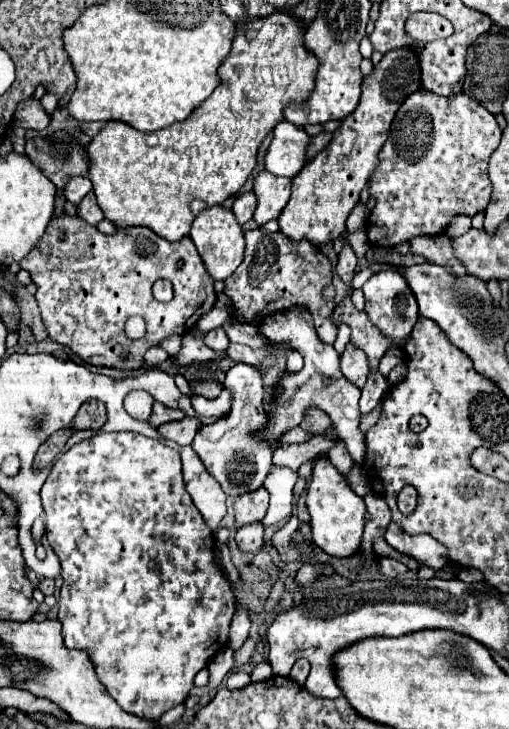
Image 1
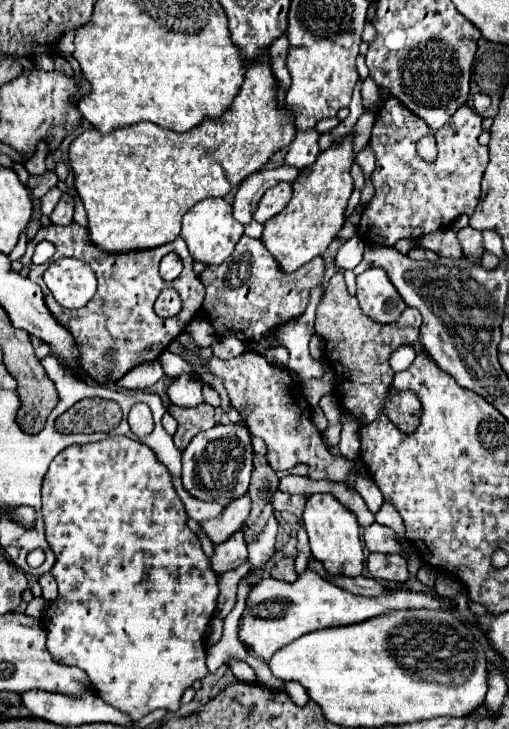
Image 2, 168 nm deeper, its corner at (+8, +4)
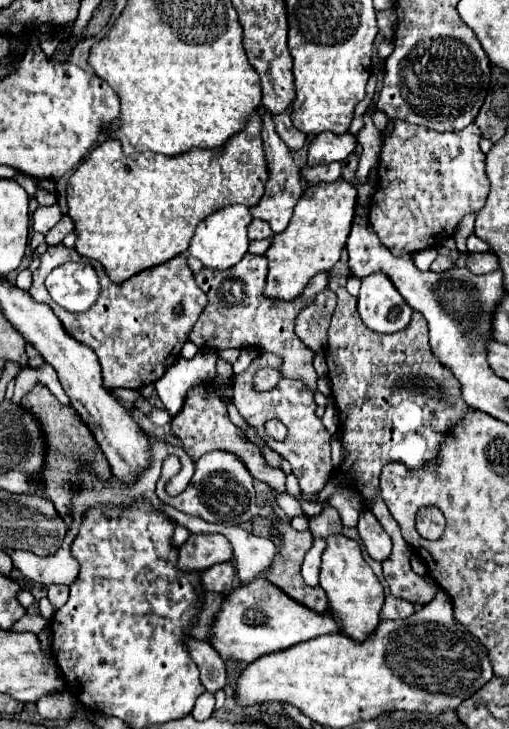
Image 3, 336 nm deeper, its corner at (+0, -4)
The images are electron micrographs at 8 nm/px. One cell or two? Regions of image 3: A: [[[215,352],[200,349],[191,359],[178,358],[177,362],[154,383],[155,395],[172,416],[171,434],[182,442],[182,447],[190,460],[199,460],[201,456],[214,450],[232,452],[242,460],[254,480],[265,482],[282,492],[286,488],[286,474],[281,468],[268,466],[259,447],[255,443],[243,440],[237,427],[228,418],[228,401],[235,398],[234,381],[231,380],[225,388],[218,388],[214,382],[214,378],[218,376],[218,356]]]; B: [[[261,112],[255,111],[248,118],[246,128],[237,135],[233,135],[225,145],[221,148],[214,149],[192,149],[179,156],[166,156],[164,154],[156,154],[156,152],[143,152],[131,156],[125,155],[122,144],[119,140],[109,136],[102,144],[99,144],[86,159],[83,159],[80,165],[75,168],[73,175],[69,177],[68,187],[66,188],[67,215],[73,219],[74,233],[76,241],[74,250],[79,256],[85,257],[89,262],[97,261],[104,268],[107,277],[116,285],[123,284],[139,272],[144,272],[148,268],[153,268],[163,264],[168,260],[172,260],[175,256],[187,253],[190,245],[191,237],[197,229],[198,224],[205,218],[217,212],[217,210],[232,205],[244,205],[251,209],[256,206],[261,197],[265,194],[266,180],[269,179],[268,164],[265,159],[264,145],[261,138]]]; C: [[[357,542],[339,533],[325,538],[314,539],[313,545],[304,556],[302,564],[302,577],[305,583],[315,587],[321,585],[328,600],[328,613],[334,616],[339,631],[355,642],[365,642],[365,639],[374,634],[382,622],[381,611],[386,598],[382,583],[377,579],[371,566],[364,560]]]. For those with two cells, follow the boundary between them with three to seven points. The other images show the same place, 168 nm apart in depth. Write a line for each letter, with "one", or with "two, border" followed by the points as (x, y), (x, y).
A: two, border (213, 381), (202, 380), (194, 388), (189, 389), (186, 392), (180, 409), (172, 417)
B: one
C: two, border (326, 539), (319, 567), (319, 584)

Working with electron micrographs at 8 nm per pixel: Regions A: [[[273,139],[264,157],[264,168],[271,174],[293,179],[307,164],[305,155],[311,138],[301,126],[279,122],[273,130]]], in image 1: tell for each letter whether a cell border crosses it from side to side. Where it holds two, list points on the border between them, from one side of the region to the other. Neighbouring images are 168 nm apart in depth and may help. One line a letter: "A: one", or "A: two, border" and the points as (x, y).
A: one

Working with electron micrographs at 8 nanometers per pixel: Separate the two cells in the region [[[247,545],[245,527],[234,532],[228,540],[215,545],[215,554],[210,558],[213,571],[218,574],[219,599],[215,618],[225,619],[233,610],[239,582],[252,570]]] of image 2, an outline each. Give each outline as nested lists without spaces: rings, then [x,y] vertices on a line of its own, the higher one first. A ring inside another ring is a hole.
[[[245,527],[234,532],[228,540],[215,545],[214,555],[210,558],[215,574],[221,575],[229,570],[234,570],[248,561],[248,542],[245,540]]]
[[[245,561],[234,570],[229,570],[221,575],[218,575],[219,599],[215,612],[215,618],[225,619],[227,614],[233,610],[236,603],[237,590],[240,580],[245,574],[248,574],[251,569],[251,564]]]

